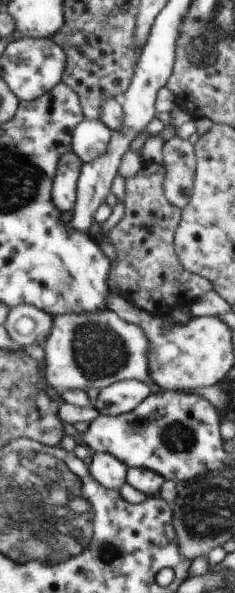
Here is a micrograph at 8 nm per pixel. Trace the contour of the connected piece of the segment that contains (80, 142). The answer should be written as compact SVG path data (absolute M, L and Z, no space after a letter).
M84 118L74 130L71 149L84 164L92 163L94 159L106 153L110 137L112 130L100 120L90 121Z

